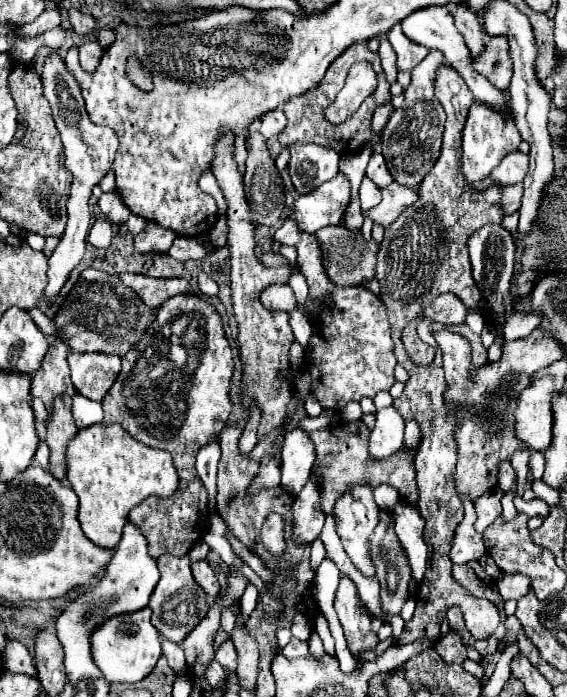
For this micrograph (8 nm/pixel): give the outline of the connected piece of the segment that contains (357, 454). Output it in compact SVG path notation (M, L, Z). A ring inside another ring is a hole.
M363 421L357 423L337 423L319 431L311 431L309 439L315 445L315 467L313 467L313 475L319 479L319 487L323 487L323 499L319 501L323 511L327 515L333 513L333 505L335 501L347 491L347 487L353 485L369 485L369 487L377 487L381 483L393 485L399 495L401 501L405 503L417 503L417 483L415 483L415 467L413 467L413 453L395 453L383 461L373 461L369 459L369 429L365 427Z

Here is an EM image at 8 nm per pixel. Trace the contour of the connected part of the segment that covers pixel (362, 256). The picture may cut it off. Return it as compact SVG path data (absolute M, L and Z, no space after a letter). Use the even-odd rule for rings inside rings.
M331 225L323 227L317 231L319 243L321 243L321 253L323 253L323 263L327 267L327 275L337 287L347 287L347 285L361 285L363 281L371 281L375 277L375 263L377 263L377 251L379 243L365 241L361 231L351 231L345 225Z

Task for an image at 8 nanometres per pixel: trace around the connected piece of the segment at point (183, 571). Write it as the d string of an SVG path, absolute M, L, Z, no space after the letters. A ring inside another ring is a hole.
M161 555L157 559L157 567L159 567L161 579L149 599L149 609L153 611L151 621L165 639L169 639L173 643L181 643L187 637L187 633L191 633L191 629L197 627L199 621L203 619L203 615L209 607L209 597L203 593L203 589L195 583L195 579L191 575L189 555L185 555L185 557Z

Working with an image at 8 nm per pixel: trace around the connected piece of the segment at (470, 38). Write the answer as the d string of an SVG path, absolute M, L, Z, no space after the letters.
M463 3L455 5L453 7L455 13L455 27L461 31L469 51L471 51L471 57L477 59L483 51L485 51L485 45L483 45L483 27L479 23L479 17L475 13L471 13Z

